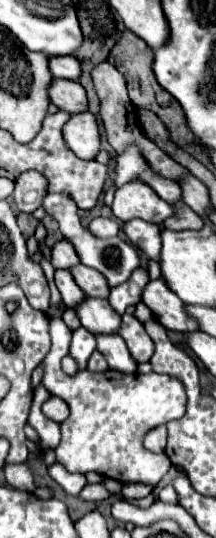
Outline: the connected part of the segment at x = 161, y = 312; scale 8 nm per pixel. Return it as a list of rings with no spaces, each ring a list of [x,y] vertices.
[[[164,278],[150,280],[144,288],[142,302],[152,310],[154,318],[166,328],[166,330],[180,330],[180,332],[196,332],[200,330],[200,324],[196,318],[192,318],[184,302],[168,288]]]

